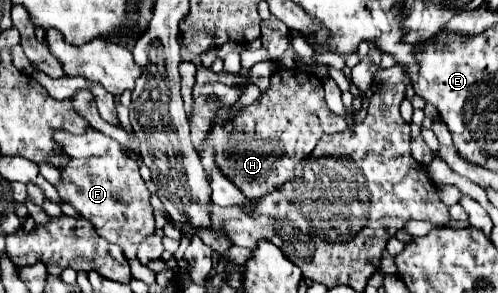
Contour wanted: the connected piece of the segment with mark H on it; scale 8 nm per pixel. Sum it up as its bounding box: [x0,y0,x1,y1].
[210,68,348,200]

